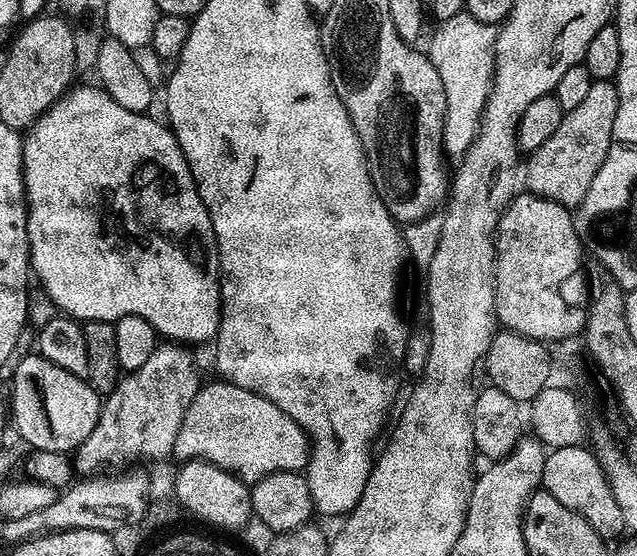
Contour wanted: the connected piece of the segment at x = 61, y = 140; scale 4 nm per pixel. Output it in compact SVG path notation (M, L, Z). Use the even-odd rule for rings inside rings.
M80 85L69 88L64 96L49 105L22 137L22 172L24 199L28 215L28 260L31 272L40 280L39 288L56 305L61 314L81 323L85 321L115 322L126 315L138 315L156 328L161 338L172 343L211 342L220 326L220 256L214 227L192 178L190 167L178 147L171 128L163 120L155 121L147 112L126 110L101 87Z

